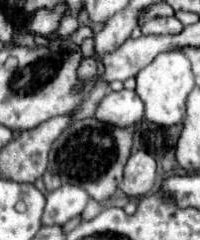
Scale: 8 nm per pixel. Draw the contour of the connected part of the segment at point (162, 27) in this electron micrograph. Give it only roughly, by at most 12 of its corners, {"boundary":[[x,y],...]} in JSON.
{"boundary":[[151,18],[141,26],[143,34],[181,32],[177,18]]}

